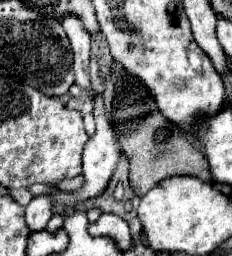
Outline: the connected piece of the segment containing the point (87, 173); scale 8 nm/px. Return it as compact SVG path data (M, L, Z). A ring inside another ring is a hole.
M94 96L94 118L96 118L96 134L88 140L88 144L86 144L86 148L84 148L84 156L82 156L82 166L84 166L84 186L82 188L78 188L78 190L74 190L74 192L60 192L60 190L56 190L56 188L44 188L44 184L32 184L28 190L32 192L33 195L36 194L52 194L52 198L54 198L54 210L56 212L66 212L66 208L74 208L76 204L80 204L80 202L84 202L84 200L88 200L88 198L92 198L92 196L98 196L104 188L106 188L106 184L108 184L108 180L110 180L110 176L114 174L114 170L116 170L116 164L118 164L118 152L120 152L120 146L118 146L118 142L116 142L116 138L114 138L114 132L112 132L112 128L110 128L110 122L108 122L108 118L104 116L104 98L102 96Z

